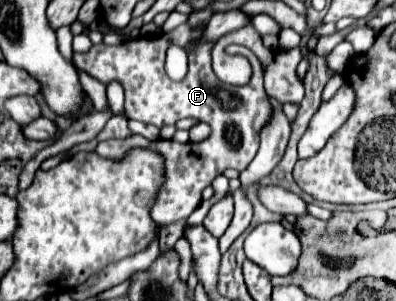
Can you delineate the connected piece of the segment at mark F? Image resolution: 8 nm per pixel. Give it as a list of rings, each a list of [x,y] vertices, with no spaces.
[[[176,28],[170,34],[160,34],[158,38],[138,38],[134,42],[124,42],[120,46],[98,44],[92,46],[86,54],[74,54],[74,64],[80,70],[86,70],[96,80],[120,80],[124,84],[126,94],[126,116],[134,120],[142,120],[148,124],[174,124],[180,118],[196,118],[206,122],[212,132],[208,140],[202,142],[186,142],[186,144],[168,144],[164,138],[148,140],[144,136],[132,134],[122,140],[104,140],[98,142],[96,152],[104,158],[120,158],[130,146],[146,146],[150,150],[158,150],[166,156],[166,186],[162,186],[162,194],[158,194],[158,202],[154,204],[152,218],[160,226],[174,224],[178,220],[186,220],[202,202],[202,190],[212,184],[212,180],[222,174],[226,168],[236,168],[242,172],[254,158],[258,150],[258,140],[262,128],[270,122],[274,108],[270,96],[264,90],[262,68],[254,52],[244,46],[228,46],[228,54],[242,54],[252,64],[252,78],[246,86],[230,86],[218,82],[210,66],[210,46],[198,46],[188,56],[188,76],[182,82],[172,82],[164,72],[164,54],[168,40],[186,46],[190,38],[198,38],[200,32],[190,28]]]

